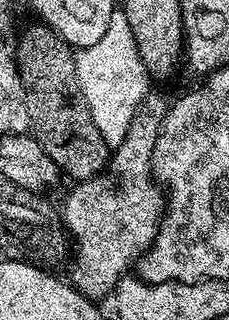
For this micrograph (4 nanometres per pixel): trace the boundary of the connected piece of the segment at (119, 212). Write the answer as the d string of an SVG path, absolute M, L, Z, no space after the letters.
M147 93L143 98L138 111L132 116L132 124L128 124L128 132L119 146L112 150L112 170L118 175L114 182L118 190L109 194L106 190L94 190L93 181L79 182L73 188L74 191L66 198L62 210L60 206L60 221L69 237L72 239L72 258L74 263L70 266L69 281L83 294L85 298L99 300L109 299L115 293L116 287L123 278L131 273L132 267L138 259L149 250L158 234L158 227L162 225L162 219L166 212L168 201L163 187L156 181L151 168L152 152L158 139L158 130L168 113L168 101L162 94Z

